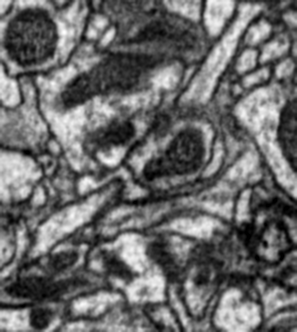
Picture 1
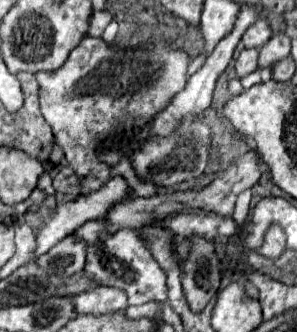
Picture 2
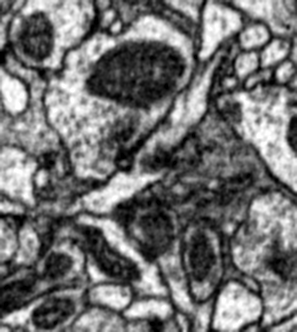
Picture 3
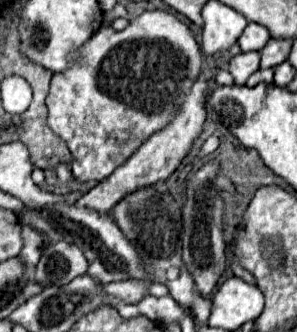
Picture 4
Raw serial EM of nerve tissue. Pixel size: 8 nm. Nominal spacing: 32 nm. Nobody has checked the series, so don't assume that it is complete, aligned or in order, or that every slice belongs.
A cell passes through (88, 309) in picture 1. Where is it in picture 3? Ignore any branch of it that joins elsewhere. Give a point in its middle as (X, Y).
(117, 297)

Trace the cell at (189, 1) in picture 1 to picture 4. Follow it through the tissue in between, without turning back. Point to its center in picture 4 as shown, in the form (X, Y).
(191, 0)

